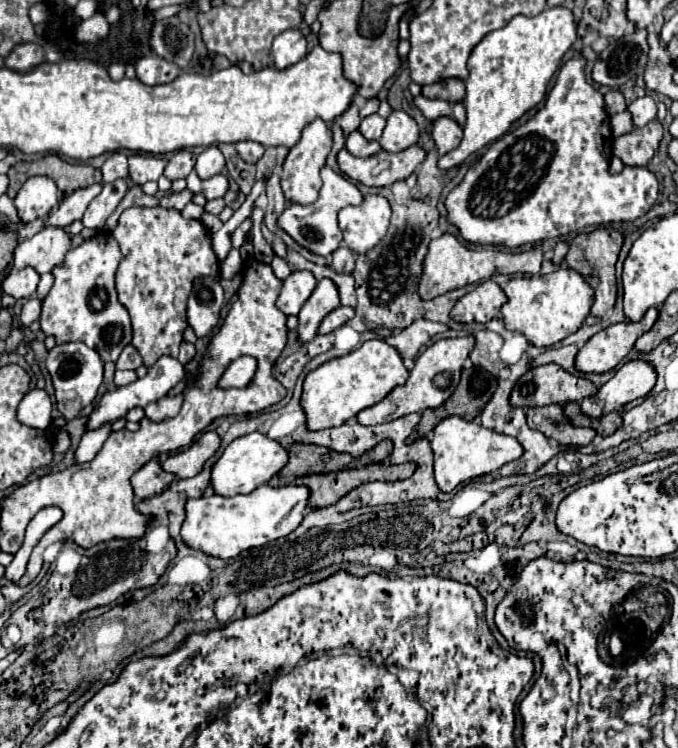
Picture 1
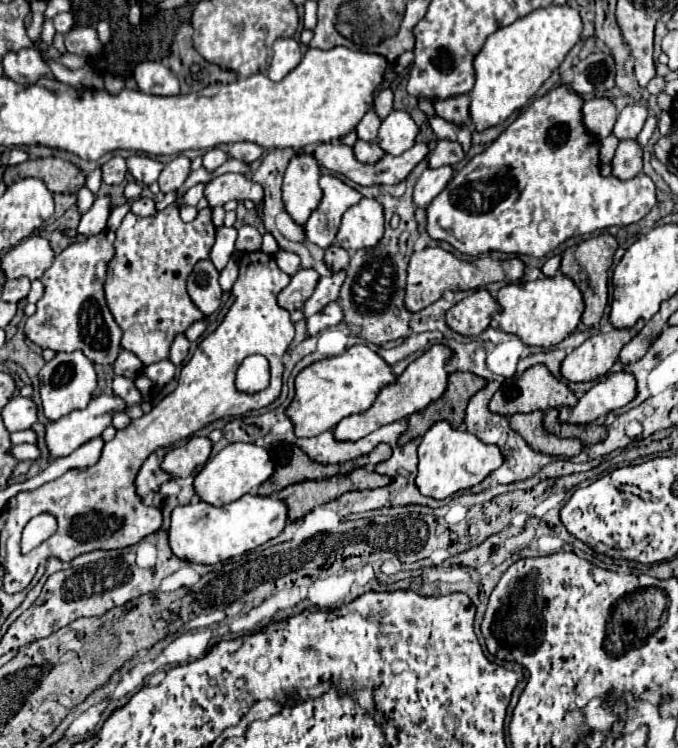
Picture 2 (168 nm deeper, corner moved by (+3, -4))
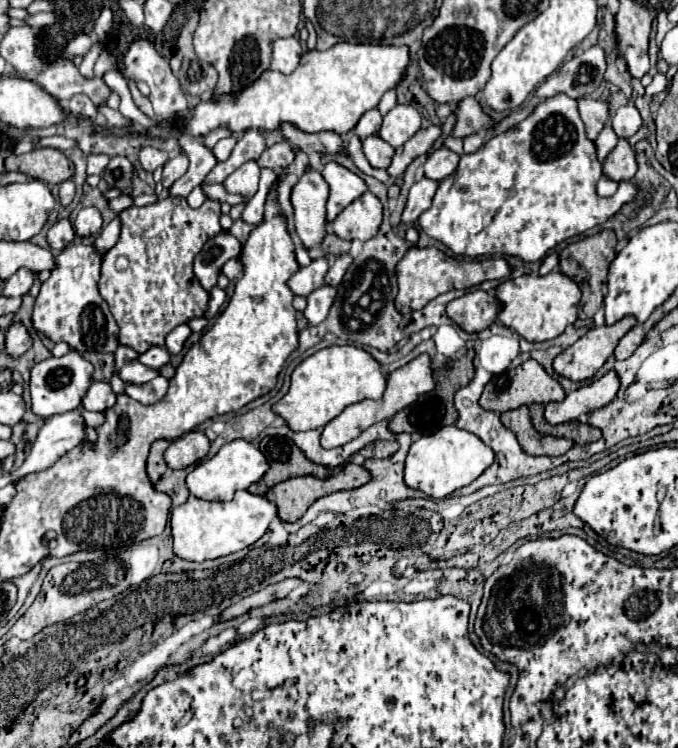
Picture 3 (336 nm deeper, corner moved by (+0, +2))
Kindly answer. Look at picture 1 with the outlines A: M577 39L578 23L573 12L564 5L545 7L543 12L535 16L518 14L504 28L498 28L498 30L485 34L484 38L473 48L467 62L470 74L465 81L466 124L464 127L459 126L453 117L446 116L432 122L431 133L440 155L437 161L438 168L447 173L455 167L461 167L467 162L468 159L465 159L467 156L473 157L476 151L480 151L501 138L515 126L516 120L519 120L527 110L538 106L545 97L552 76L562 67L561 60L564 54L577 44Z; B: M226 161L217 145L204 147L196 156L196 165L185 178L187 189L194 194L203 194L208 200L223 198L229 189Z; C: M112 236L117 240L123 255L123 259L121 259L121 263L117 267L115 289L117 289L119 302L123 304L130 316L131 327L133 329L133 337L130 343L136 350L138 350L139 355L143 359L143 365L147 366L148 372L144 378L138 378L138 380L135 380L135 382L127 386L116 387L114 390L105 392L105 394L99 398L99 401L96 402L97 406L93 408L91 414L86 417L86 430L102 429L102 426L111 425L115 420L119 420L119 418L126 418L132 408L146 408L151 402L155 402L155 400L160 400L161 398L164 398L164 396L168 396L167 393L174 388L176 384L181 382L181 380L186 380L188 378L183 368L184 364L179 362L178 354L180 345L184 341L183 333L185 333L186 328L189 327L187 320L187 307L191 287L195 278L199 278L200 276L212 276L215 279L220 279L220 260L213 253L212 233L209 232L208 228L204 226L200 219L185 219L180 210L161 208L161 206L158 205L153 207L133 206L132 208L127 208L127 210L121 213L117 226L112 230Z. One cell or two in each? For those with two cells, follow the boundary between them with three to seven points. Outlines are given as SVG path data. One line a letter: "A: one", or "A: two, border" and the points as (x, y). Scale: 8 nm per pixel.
A: two, border (464, 127), (462, 139), (458, 144), (440, 156)
B: two, border (195, 169), (196, 173), (202, 178), (224, 172)
C: two, border (177, 358), (163, 354), (148, 369)

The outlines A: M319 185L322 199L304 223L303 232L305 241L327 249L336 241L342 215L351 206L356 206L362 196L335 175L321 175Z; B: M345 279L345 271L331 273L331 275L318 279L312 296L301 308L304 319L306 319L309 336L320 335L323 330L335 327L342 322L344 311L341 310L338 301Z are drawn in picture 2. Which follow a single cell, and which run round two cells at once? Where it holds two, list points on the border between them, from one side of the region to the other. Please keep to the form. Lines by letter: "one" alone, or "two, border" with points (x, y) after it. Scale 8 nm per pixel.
A: one
B: two, border (337, 302), (330, 301), (322, 309), (306, 319)

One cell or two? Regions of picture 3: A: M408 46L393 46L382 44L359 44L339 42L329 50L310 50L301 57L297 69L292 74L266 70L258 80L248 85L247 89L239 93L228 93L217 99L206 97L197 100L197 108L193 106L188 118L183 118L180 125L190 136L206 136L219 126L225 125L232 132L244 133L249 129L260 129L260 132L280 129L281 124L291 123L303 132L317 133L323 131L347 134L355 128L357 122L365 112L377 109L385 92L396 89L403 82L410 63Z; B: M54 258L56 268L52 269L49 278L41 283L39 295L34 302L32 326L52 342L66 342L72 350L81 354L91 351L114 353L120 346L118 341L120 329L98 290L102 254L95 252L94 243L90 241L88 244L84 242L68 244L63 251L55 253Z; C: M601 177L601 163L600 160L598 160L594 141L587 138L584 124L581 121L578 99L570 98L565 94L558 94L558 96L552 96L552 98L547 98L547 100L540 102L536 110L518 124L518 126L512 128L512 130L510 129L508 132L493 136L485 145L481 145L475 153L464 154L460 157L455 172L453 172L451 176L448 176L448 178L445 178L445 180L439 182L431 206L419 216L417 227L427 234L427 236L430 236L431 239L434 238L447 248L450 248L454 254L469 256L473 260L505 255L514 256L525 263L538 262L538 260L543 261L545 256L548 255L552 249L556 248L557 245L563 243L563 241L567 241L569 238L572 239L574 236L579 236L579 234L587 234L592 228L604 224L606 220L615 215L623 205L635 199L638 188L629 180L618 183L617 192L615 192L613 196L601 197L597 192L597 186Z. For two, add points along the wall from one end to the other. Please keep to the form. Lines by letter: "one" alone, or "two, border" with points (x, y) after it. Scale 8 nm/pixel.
A: one
B: one
C: one

